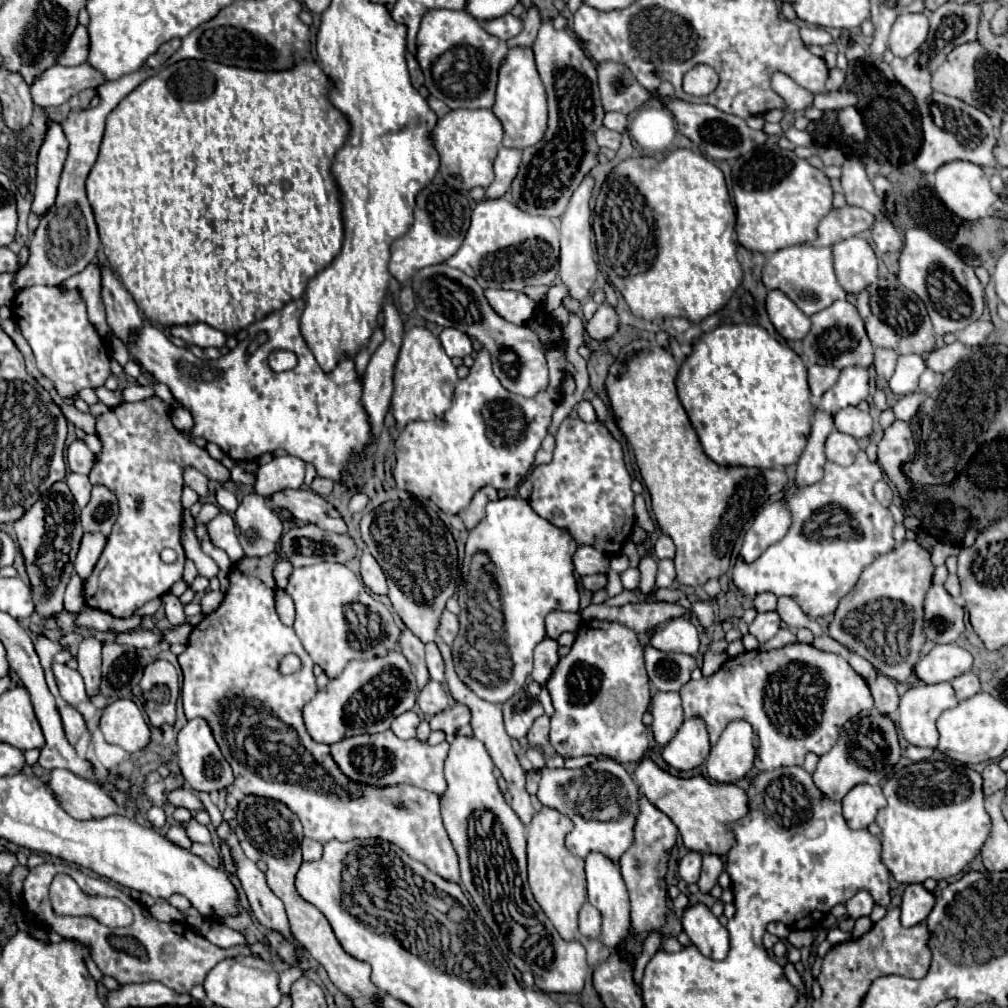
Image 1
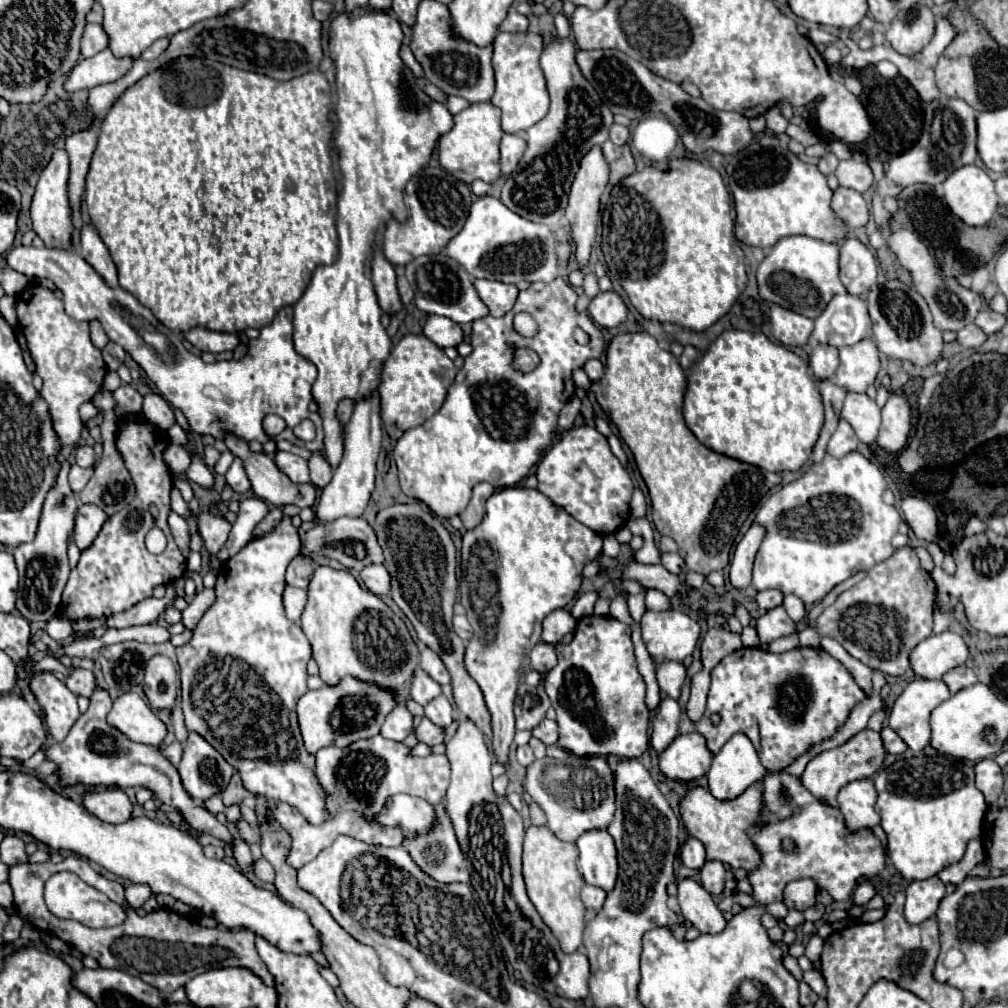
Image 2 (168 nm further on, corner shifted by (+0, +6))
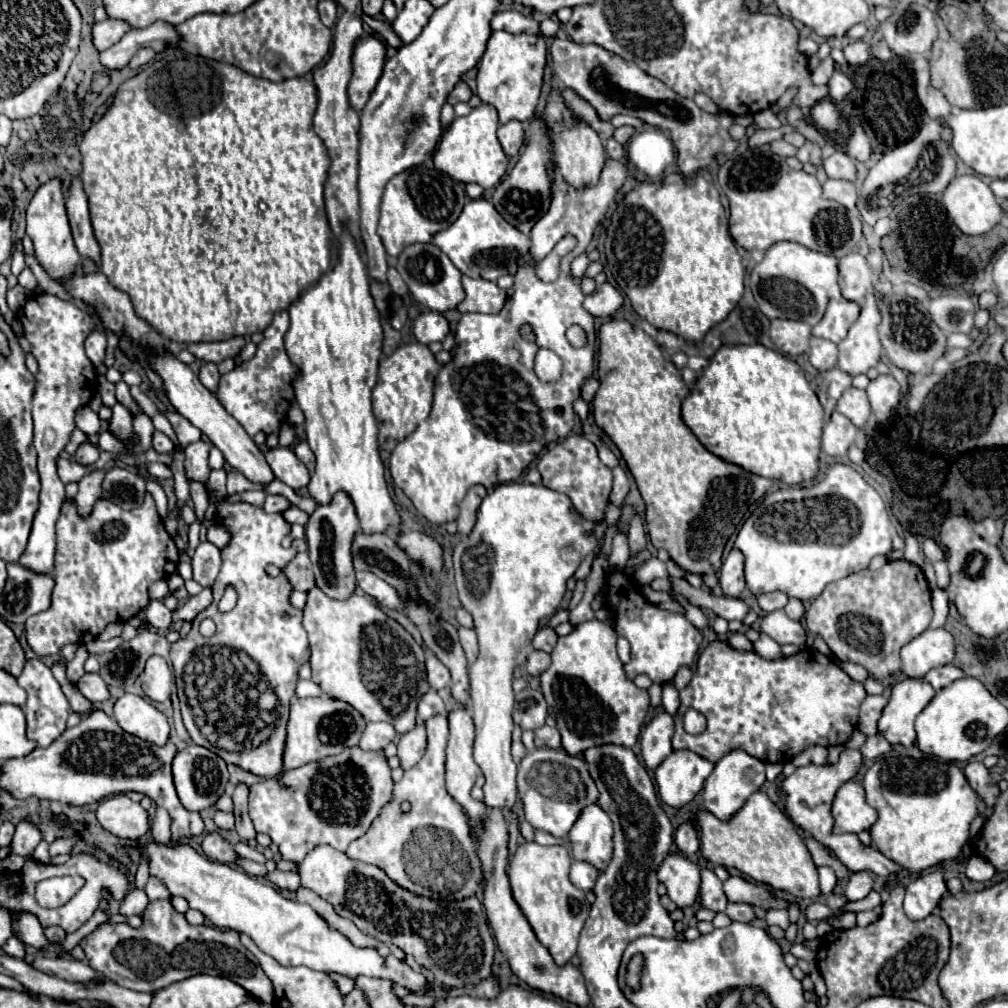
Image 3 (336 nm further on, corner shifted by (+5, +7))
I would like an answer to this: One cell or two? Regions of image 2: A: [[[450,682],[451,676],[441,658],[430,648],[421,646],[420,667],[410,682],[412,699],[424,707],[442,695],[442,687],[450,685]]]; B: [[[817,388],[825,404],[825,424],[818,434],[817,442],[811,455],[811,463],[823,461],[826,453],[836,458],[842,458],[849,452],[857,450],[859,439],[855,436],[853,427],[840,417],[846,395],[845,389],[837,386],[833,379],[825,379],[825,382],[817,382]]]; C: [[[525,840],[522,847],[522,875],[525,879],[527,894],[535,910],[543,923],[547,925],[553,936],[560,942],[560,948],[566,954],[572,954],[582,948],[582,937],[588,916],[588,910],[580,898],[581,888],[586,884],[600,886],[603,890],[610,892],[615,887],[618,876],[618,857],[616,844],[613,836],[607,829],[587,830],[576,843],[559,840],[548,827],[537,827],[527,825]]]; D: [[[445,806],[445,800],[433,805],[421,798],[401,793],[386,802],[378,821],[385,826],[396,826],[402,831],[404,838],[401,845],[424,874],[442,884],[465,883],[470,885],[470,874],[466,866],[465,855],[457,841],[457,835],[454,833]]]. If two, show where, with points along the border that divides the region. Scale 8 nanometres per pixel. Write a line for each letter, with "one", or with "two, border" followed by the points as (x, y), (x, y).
A: two, border (419, 667), (431, 678), (442, 686)
B: two, border (840, 417), (828, 439), (826, 452)
C: two, border (576, 843), (578, 855), (575, 865), (586, 882)
D: two, border (434, 805), (435, 820), (431, 827), (426, 832), (418, 832), (415, 835), (404, 837)

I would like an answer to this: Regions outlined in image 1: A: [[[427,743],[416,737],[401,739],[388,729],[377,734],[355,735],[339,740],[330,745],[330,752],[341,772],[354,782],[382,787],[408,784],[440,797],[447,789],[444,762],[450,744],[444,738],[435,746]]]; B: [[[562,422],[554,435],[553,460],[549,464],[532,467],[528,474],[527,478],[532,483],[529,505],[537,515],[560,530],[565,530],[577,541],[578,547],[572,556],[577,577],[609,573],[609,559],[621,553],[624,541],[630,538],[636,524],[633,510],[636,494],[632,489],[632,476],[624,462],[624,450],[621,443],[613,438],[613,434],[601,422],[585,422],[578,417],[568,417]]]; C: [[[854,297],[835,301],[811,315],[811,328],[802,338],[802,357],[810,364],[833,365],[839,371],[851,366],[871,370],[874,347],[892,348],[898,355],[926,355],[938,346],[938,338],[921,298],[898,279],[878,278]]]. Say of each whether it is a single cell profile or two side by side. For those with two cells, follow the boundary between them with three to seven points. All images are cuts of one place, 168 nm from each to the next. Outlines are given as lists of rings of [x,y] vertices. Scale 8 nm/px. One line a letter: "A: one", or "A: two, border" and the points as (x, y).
A: one
B: two, border (578, 545), (590, 544), (608, 559)
C: two, border (853, 300), (852, 302), (862, 319), (865, 332), (873, 347)

